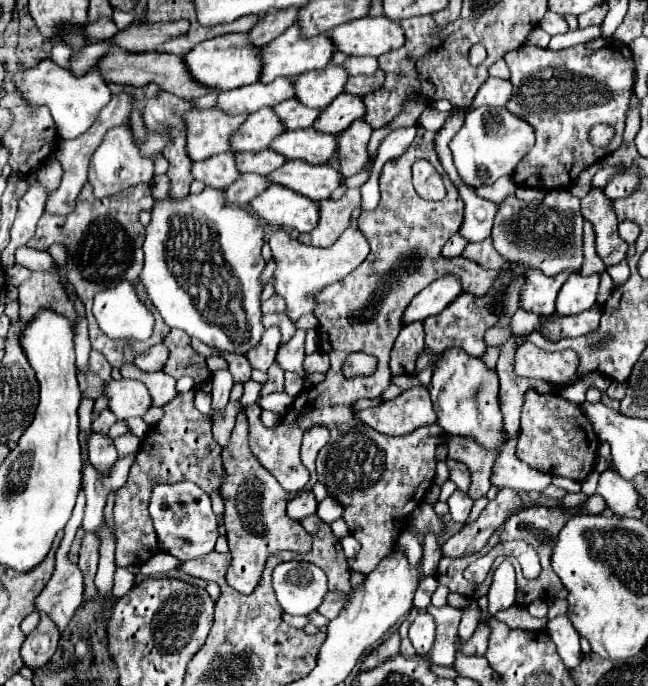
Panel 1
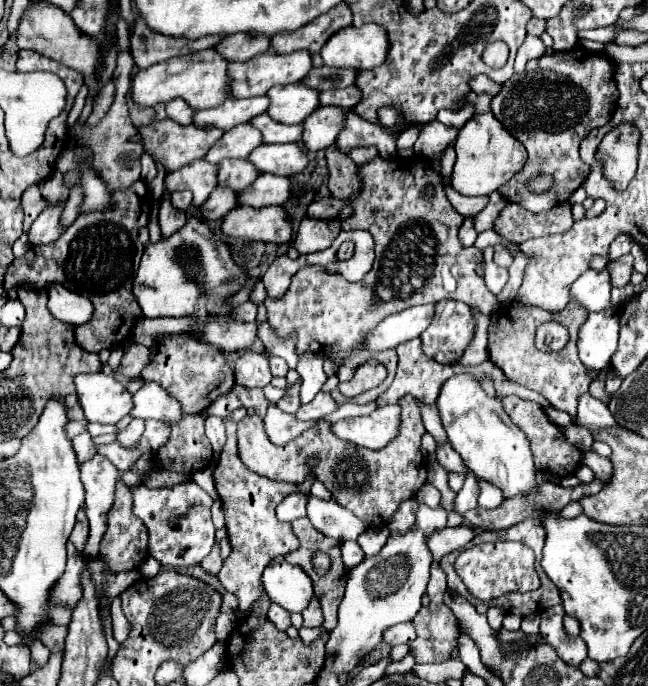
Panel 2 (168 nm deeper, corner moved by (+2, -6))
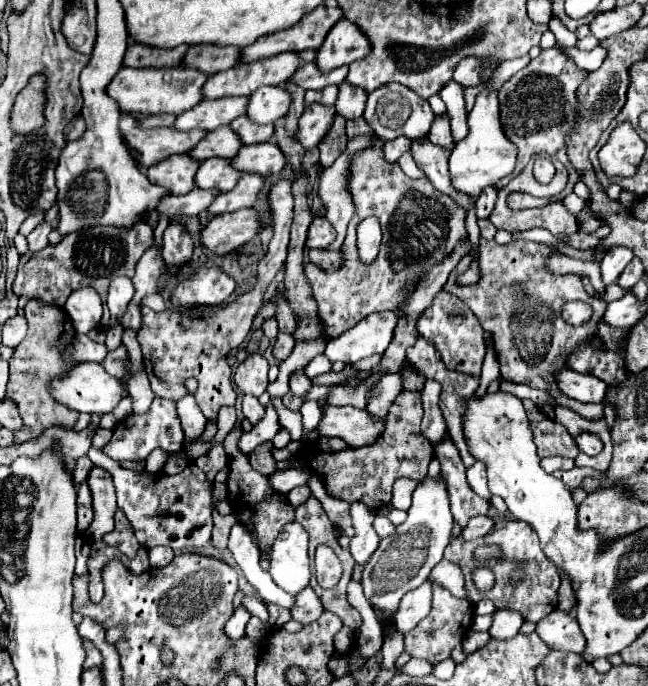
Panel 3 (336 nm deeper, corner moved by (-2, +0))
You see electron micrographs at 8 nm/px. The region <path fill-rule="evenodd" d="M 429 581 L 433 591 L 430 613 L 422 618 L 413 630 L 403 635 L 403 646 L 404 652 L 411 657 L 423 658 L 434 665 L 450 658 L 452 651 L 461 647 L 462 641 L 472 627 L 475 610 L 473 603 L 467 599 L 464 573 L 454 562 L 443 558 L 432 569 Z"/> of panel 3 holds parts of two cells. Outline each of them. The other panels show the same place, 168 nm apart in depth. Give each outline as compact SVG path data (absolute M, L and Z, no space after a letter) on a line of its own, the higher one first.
M445 560L438 562L438 565L432 569L430 573L429 581L431 583L440 584L444 587L452 596L463 600L467 599L467 591L465 590L465 577L464 573L460 569L460 566L452 561Z
M431 583L433 600L431 600L431 610L426 617L422 618L413 630L403 635L404 652L411 657L423 658L432 665L442 662L451 657L451 653L457 647L461 647L462 641L472 627L475 616L473 603L452 596L440 584Z

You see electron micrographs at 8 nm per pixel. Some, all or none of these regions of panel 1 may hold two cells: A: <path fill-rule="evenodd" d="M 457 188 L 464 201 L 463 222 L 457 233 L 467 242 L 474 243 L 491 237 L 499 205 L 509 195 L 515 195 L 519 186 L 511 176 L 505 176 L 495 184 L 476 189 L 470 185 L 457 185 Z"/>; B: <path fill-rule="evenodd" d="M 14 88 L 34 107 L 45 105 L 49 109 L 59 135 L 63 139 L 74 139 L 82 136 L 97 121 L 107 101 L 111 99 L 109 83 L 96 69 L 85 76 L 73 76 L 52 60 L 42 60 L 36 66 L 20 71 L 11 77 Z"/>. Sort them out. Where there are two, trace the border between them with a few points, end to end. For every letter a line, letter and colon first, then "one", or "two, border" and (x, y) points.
A: two, border (475, 189), (477, 194), (499, 204)
B: one

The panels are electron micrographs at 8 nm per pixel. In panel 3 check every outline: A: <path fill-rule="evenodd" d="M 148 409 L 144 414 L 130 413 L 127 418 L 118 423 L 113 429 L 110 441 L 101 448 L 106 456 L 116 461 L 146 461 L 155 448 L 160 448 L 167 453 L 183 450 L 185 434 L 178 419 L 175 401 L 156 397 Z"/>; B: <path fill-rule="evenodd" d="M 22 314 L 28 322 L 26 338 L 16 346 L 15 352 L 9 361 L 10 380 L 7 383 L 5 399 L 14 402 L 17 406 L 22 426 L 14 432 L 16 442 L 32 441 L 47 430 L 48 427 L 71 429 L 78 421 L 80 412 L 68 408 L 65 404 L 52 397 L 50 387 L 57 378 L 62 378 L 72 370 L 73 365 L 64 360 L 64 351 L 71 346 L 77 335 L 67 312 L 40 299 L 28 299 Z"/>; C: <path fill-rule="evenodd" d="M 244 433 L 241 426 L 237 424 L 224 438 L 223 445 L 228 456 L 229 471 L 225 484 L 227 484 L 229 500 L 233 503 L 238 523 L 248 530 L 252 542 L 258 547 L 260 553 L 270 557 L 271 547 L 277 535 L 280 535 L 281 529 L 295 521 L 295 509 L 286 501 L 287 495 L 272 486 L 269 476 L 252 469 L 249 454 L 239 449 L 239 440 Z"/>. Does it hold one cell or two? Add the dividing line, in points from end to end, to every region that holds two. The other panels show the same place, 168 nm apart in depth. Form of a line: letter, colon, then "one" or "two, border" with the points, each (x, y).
A: one
B: one
C: one

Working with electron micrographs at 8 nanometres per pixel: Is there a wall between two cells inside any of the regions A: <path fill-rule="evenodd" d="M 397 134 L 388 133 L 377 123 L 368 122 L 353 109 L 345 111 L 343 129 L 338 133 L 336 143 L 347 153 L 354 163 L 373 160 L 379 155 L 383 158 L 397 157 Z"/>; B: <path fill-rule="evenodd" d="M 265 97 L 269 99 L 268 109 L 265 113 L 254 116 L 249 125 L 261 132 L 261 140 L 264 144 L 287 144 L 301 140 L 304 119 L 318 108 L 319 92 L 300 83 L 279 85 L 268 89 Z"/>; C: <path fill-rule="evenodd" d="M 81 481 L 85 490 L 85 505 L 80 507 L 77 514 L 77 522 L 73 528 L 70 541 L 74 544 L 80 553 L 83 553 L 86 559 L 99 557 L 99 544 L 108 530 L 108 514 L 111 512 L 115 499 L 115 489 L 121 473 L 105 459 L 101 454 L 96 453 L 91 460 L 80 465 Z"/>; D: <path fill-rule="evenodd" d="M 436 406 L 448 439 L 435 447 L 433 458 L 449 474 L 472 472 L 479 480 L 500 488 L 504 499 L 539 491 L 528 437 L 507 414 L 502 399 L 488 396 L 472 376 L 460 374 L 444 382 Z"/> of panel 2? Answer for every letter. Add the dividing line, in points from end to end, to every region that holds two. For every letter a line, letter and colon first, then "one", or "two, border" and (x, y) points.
A: two, border (347, 152), (350, 148), (359, 144), (372, 144), (378, 154)
B: two, border (264, 114), (279, 123), (296, 123), (300, 125)
C: two, border (84, 506), (88, 520), (88, 534), (81, 550), (82, 552)
D: two, border (447, 441), (458, 455), (468, 470)

